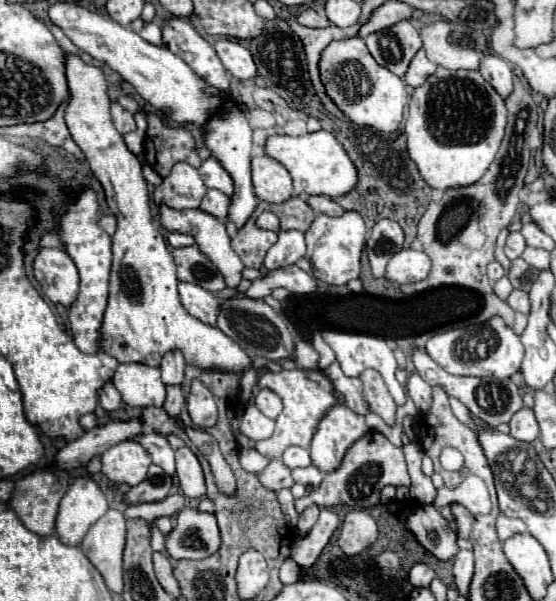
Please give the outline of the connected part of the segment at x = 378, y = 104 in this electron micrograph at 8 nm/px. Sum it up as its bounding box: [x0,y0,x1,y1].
[319,37,407,133]

